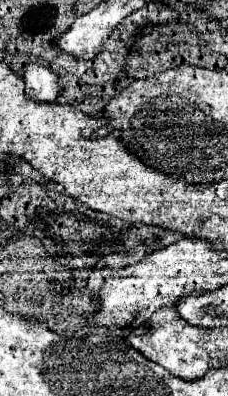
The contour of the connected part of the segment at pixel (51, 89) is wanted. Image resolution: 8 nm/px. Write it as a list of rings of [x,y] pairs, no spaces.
[[[28,63],[24,67],[24,83],[26,83],[26,95],[34,101],[56,101],[58,97],[58,83],[56,73],[44,65]]]

